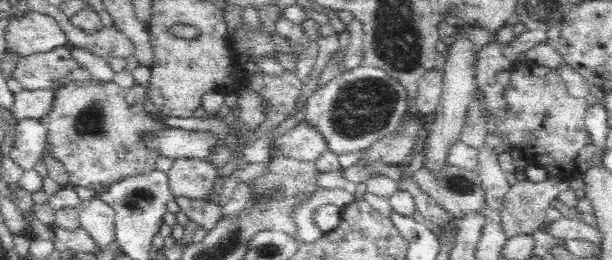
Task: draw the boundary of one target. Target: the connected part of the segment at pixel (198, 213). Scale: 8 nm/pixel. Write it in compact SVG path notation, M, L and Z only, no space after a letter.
M215 192L212 200L208 198L208 195L211 195L211 193L203 198L174 198L174 200L190 221L194 221L204 230L210 232L220 221L220 218L224 216L224 207L218 200L218 192Z

